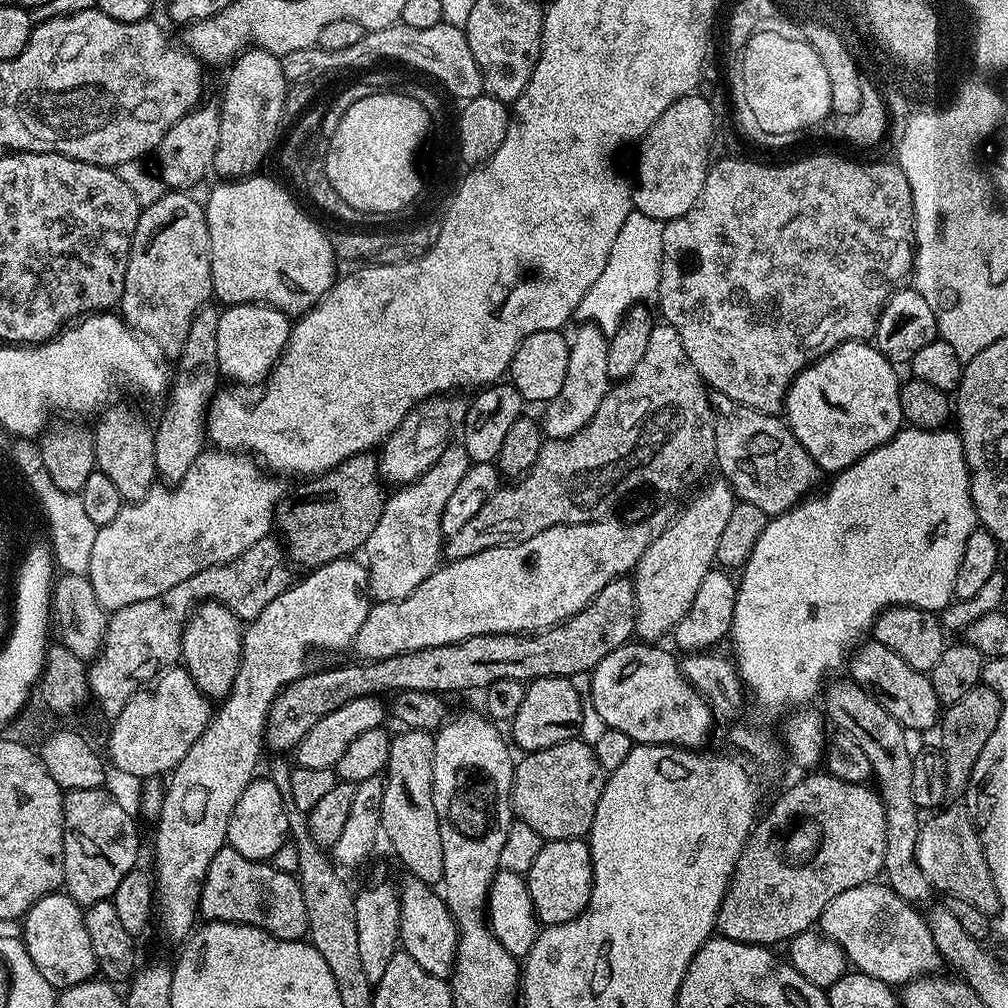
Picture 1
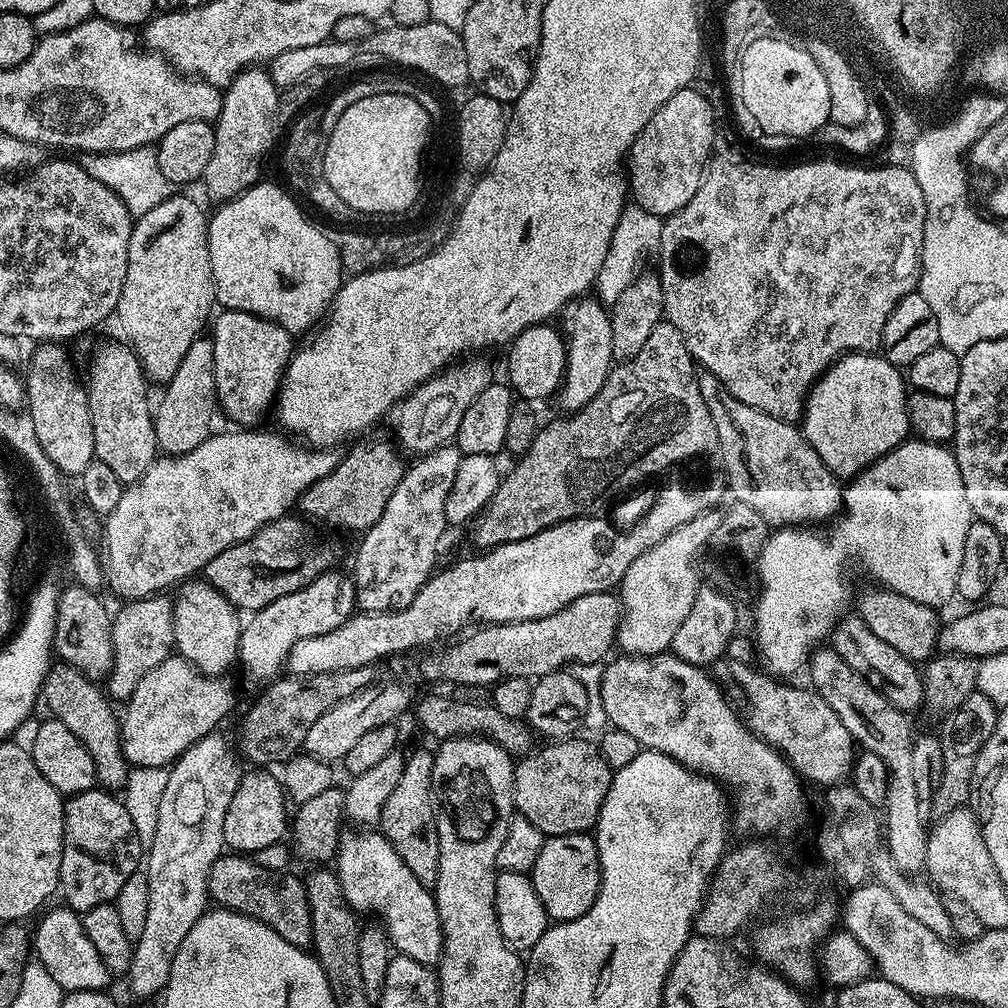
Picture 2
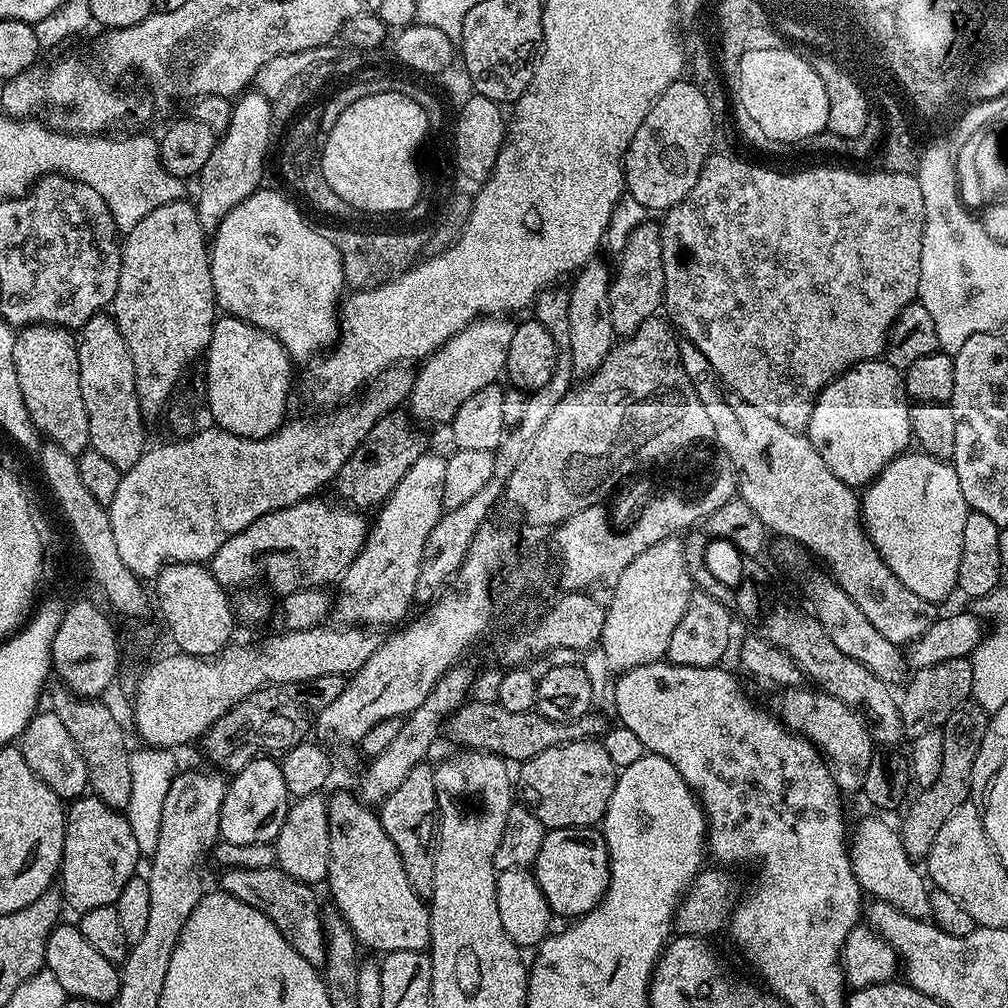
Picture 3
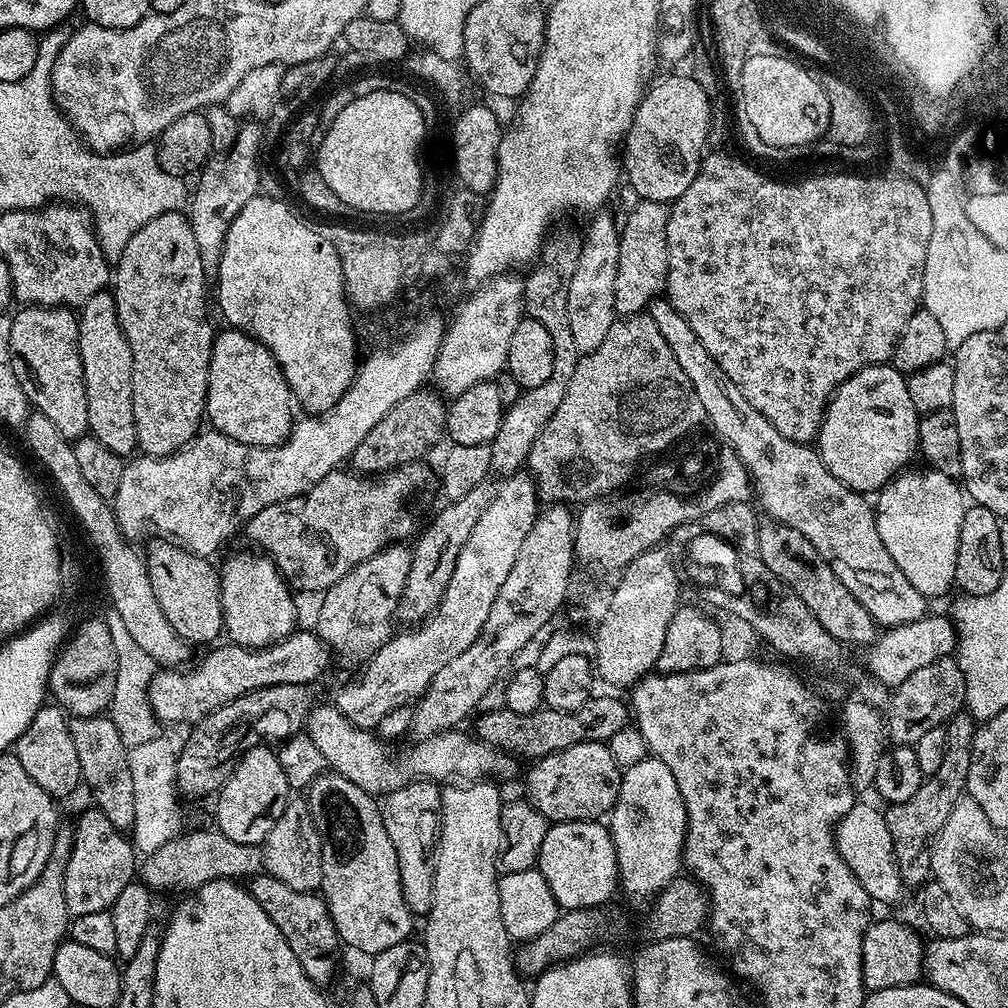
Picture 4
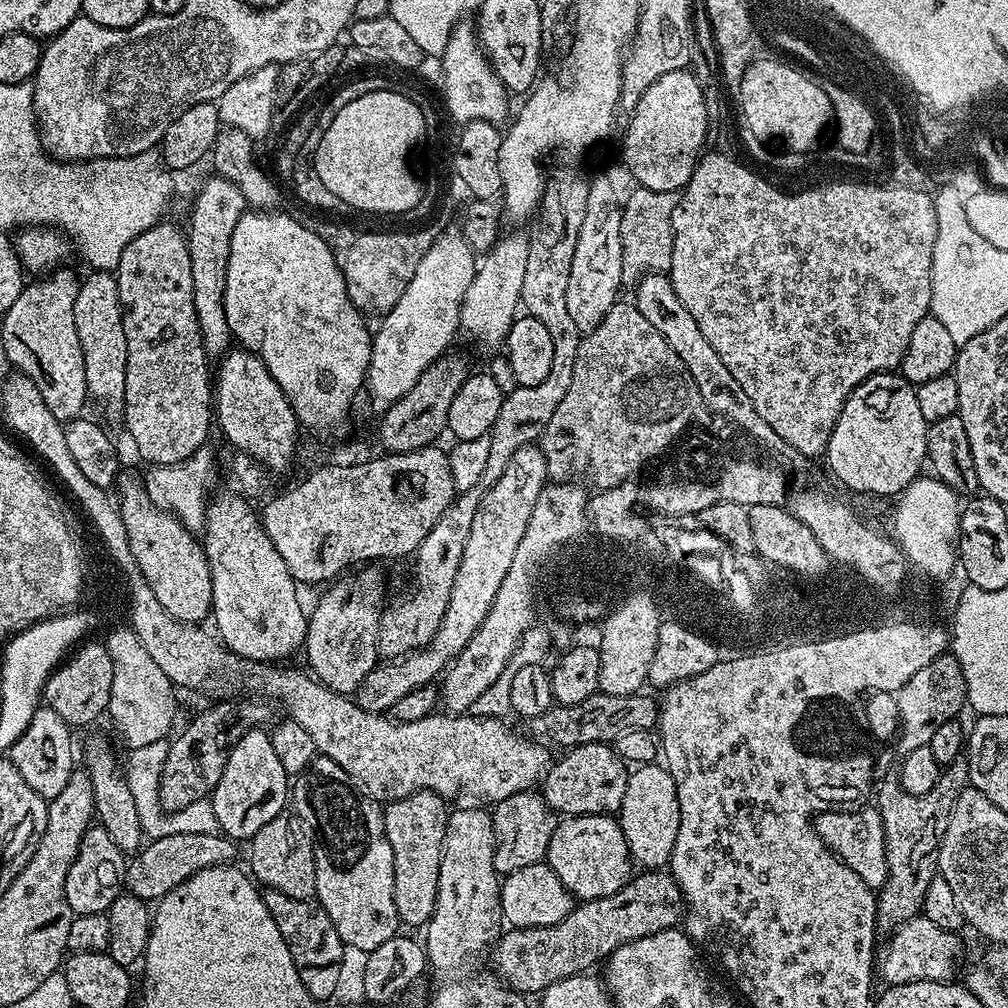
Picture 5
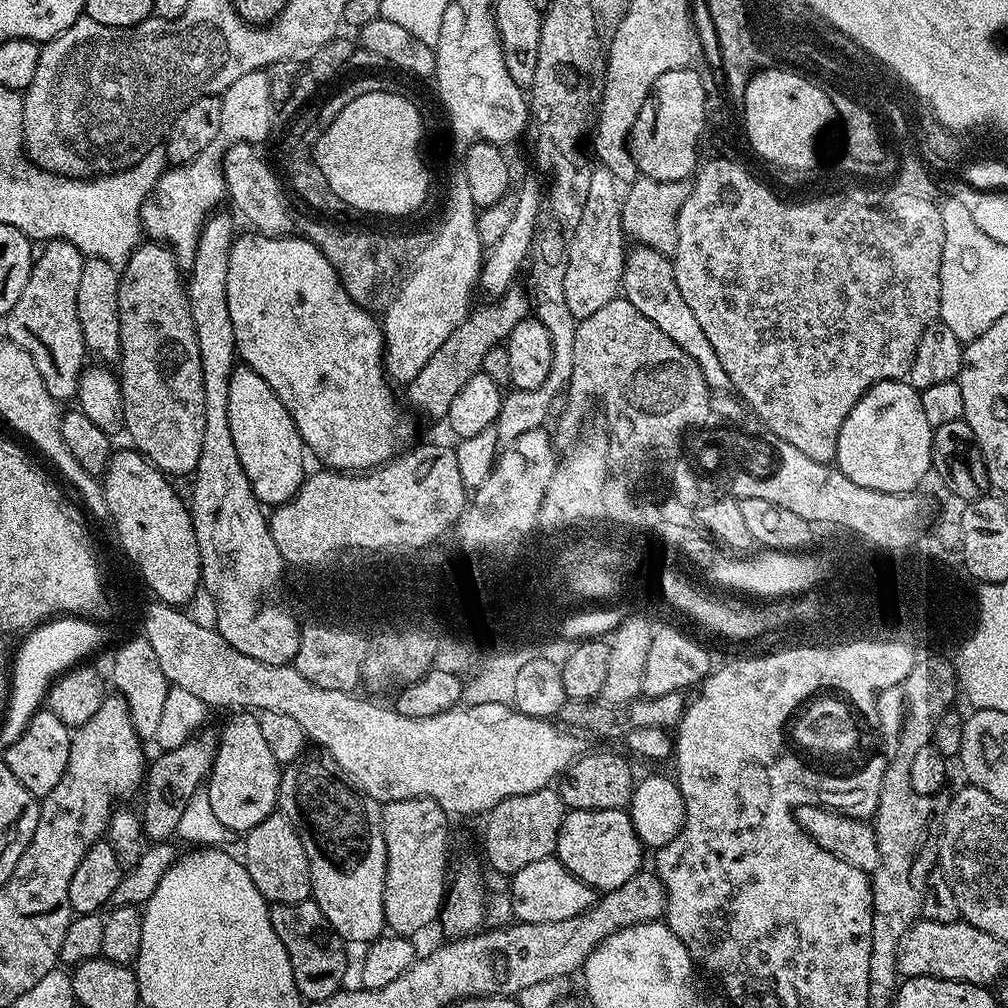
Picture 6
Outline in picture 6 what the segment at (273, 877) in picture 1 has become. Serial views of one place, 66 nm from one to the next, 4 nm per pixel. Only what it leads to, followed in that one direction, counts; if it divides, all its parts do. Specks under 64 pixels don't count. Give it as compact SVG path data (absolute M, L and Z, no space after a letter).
M309 898L297 904L272 904L268 909L274 934L286 946L290 970L294 970L294 986L298 986L305 1001L330 998L343 989L342 976L346 969L345 941L332 928L315 900Z

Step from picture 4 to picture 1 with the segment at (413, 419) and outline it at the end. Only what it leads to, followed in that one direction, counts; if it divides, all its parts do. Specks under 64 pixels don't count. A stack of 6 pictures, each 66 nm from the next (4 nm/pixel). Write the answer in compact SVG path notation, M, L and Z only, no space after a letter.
M372 452L351 456L337 468L331 468L329 472L323 472L320 476L305 479L297 484L300 485L293 492L291 489L281 496L276 504L274 528L277 533L280 531L278 536L286 549L287 559L293 565L301 564L304 570L311 570L359 553L370 534L374 534L374 526L378 526L378 518L382 518L384 513L386 491L384 492L385 485L382 483L377 457Z

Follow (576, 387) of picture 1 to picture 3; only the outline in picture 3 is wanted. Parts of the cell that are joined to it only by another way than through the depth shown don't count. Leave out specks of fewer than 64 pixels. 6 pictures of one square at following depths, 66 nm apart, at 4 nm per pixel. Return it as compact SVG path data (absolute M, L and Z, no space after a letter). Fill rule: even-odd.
M593 262L575 273L570 284L570 362L572 375L587 378L597 372L608 357L614 343L614 333L610 318L610 271L604 264ZM576 280L576 281L575 281Z

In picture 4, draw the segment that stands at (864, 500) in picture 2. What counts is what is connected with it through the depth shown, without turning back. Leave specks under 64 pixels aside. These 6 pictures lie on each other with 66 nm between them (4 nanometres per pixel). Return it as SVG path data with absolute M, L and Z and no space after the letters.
M927 466L916 467L909 467L880 489L874 511L878 534L890 550L890 558L898 562L914 590L933 598L951 589L956 578L958 534L962 534L966 496L953 477Z

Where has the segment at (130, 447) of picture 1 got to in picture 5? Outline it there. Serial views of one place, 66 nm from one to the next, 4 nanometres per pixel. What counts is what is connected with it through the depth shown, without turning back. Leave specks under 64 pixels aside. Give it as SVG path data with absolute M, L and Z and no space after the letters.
M92 270L87 274L88 277L80 280L78 298L74 298L74 330L78 334L78 346L82 346L89 397L100 403L105 416L103 419L109 425L119 425L124 418L126 398L124 307L120 305L118 282L113 273Z

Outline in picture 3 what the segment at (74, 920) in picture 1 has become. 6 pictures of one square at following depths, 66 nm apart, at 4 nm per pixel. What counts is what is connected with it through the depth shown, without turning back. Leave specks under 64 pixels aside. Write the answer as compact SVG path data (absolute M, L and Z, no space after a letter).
M61 922L56 925L56 929L46 942L44 962L47 971L52 972L54 978L58 978L65 997L98 1002L101 1006L111 1005L115 1001L120 989L120 973L117 965L106 962L106 958L102 958L102 954L98 954L98 950L90 946L90 942L82 938L80 929L75 923Z

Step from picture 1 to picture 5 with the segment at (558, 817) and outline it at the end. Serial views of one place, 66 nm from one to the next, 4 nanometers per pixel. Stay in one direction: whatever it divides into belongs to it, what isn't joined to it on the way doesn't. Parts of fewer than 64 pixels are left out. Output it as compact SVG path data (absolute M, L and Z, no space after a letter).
M580 744L576 748L569 748L563 753L561 760L553 759L549 763L547 772L542 777L542 795L552 811L565 816L603 816L619 813L622 798L626 798L626 782L630 775L630 768L621 758L612 744Z

